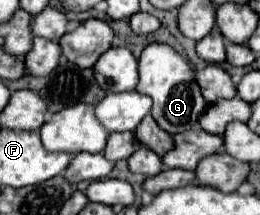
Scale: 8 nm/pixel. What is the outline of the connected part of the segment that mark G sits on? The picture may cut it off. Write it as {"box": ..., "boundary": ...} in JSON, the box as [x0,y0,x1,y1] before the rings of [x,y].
{"box":[136,44,208,136],"boundary":[[[148,44],[142,50],[142,56],[138,60],[138,74],[140,74],[140,82],[136,86],[136,90],[140,94],[146,94],[152,98],[152,116],[158,122],[158,126],[162,130],[168,130],[172,136],[186,132],[190,128],[194,128],[198,124],[198,118],[202,116],[202,112],[208,108],[200,86],[194,78],[194,70],[188,66],[186,58],[180,56],[172,46],[168,44]]]}

